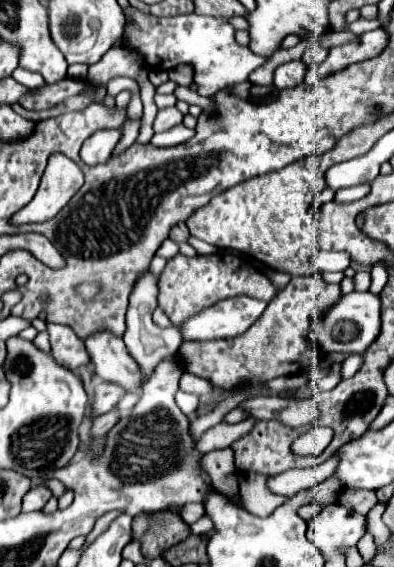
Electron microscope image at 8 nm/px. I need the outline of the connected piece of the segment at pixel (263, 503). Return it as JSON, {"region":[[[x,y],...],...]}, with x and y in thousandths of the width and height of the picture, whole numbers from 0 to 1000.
{"region":[[[612,838],[607,873],[612,873],[617,898],[657,912],[688,908],[713,887],[728,884],[728,877],[683,866],[673,838]]]}

